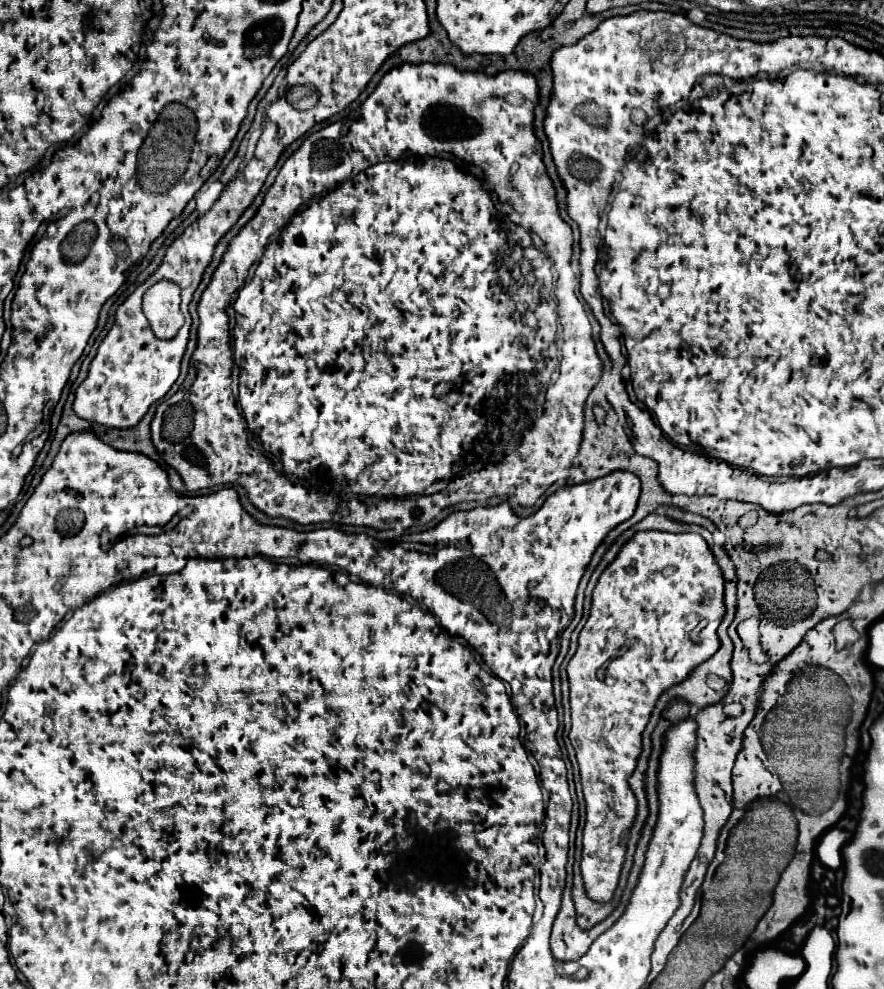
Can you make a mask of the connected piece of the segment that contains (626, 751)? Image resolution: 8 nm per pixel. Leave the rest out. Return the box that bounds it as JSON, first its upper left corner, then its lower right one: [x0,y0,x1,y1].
[567,531,726,903]

